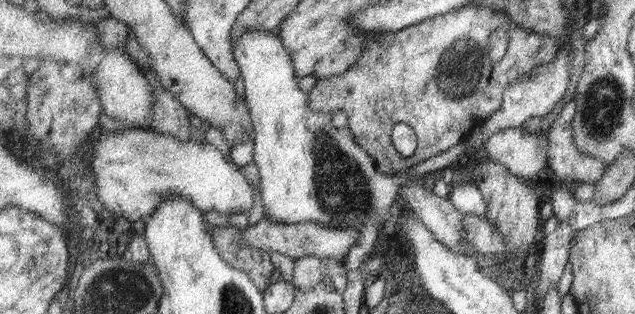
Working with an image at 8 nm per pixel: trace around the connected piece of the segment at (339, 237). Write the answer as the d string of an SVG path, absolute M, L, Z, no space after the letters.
M264 213L265 218L256 225L250 225L246 229L241 230L241 238L243 242L248 246L254 246L257 248L262 248L268 250L268 252L281 252L286 256L291 256L296 258L304 258L305 256L318 257L321 259L335 258L335 260L340 260L342 257L346 257L352 251L352 247L357 244L357 240L361 238L361 231L357 229L349 228L337 228L337 227L324 227L319 223L303 223L303 224L289 224L289 223L274 223L267 218Z

